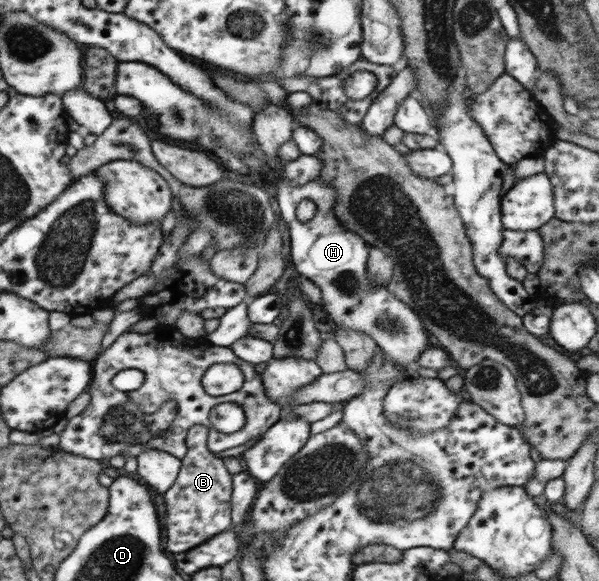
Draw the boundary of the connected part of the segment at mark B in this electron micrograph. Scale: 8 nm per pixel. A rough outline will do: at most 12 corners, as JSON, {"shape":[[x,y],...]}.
{"shape":[[208,429],[164,494],[166,546],[187,553],[230,528],[232,476]]}

